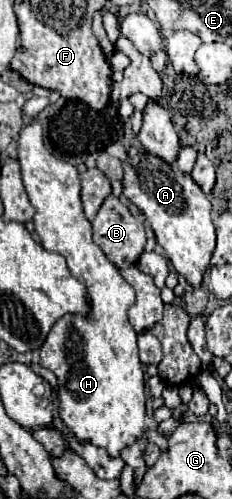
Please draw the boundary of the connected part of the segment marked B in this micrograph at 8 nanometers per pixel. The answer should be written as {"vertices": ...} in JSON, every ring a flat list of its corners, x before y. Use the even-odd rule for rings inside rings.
{"vertices":[[108,195,104,199,100,211,96,213,96,219,92,221,92,229,94,229,94,243,104,251,104,255,118,269,126,269,126,267,134,265,144,251,144,245,146,245,144,225,138,223,138,219,130,213,130,209,126,205,122,205,120,199,114,195]]}

